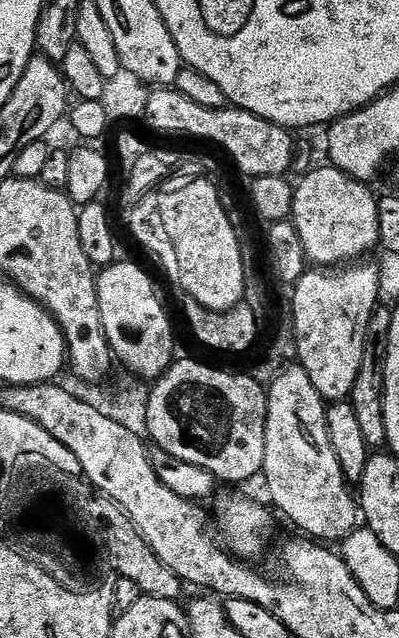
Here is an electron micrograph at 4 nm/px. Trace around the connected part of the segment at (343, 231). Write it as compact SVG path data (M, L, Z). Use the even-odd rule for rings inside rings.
M334 166L326 167L316 167L300 179L303 181L295 188L291 220L312 265L343 266L366 257L363 255L379 244L379 201L364 181L355 180Z

